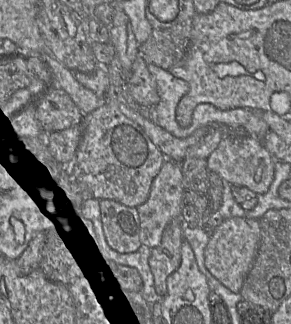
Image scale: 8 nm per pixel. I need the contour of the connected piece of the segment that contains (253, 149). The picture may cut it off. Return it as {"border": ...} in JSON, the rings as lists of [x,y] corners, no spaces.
{"border":[[[226,134],[208,157],[207,170],[217,173],[231,185],[243,186],[256,194],[264,194],[274,179],[275,160],[260,140],[247,134]]]}

